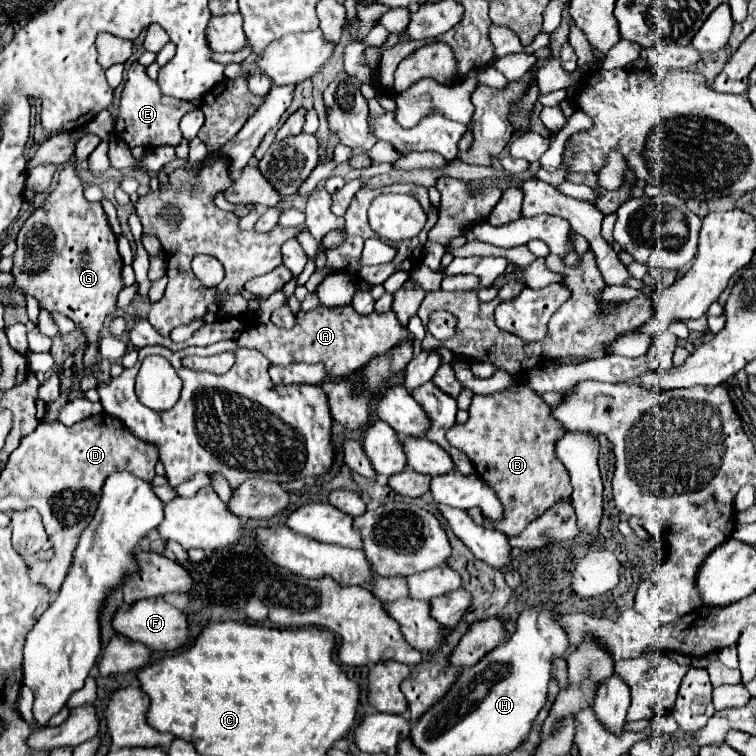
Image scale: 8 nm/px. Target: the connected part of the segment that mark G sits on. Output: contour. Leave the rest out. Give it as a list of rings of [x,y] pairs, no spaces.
[[[70,163],[60,171],[60,183],[48,195],[44,205],[38,209],[38,217],[40,217],[40,221],[36,225],[32,223],[30,231],[28,231],[28,221],[26,221],[18,233],[18,239],[16,239],[18,249],[14,253],[14,267],[12,267],[14,283],[22,291],[22,295],[36,297],[40,307],[66,315],[68,319],[72,319],[86,331],[90,347],[86,349],[86,355],[84,355],[84,367],[90,367],[98,357],[100,329],[104,327],[106,317],[110,317],[114,313],[116,297],[122,291],[122,283],[120,283],[122,259],[118,255],[116,237],[108,225],[102,205],[90,203],[84,199],[84,185],[82,185],[80,177],[76,175],[74,165],[70,165]]]

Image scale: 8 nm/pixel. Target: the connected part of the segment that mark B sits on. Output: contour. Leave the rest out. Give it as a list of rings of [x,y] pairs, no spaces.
[[[520,383],[492,395],[474,395],[468,413],[470,417],[464,425],[454,425],[448,431],[448,441],[468,455],[478,477],[494,489],[504,505],[504,519],[498,523],[484,519],[476,509],[468,509],[476,525],[498,529],[506,537],[516,537],[552,505],[570,499],[570,475],[556,457],[556,443],[566,429],[550,415],[550,407],[540,393]]]

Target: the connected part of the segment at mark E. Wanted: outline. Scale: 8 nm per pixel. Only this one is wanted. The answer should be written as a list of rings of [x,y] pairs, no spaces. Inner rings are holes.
[[[134,61],[128,69],[128,79],[126,79],[124,91],[120,95],[120,111],[114,119],[114,135],[118,139],[122,139],[130,149],[134,149],[138,145],[142,145],[146,149],[154,149],[160,145],[176,147],[182,139],[182,131],[178,127],[180,119],[182,119],[182,115],[186,115],[192,109],[196,109],[196,107],[190,101],[172,99],[168,95],[162,95],[158,83],[146,75],[146,67],[140,65],[138,61]]]

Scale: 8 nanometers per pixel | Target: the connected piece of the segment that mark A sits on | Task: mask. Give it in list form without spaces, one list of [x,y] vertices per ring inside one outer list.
[[[350,305],[346,307],[318,307],[316,311],[300,311],[298,321],[292,329],[278,329],[276,325],[256,325],[240,335],[242,347],[254,347],[262,351],[272,365],[288,363],[324,363],[328,375],[350,377],[364,369],[374,357],[388,353],[392,347],[412,339],[408,327],[404,327],[396,313],[390,309],[386,313],[372,311],[370,315],[356,313]]]

